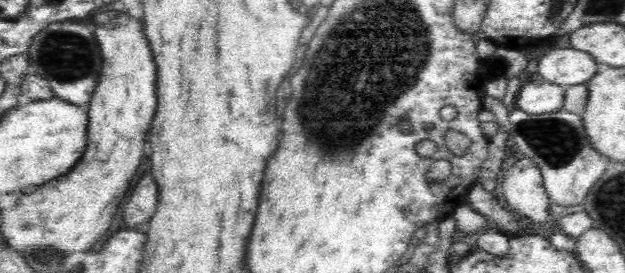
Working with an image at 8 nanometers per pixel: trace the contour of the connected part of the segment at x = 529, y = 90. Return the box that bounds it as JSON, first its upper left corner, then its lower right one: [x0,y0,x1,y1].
[516,80,565,115]

